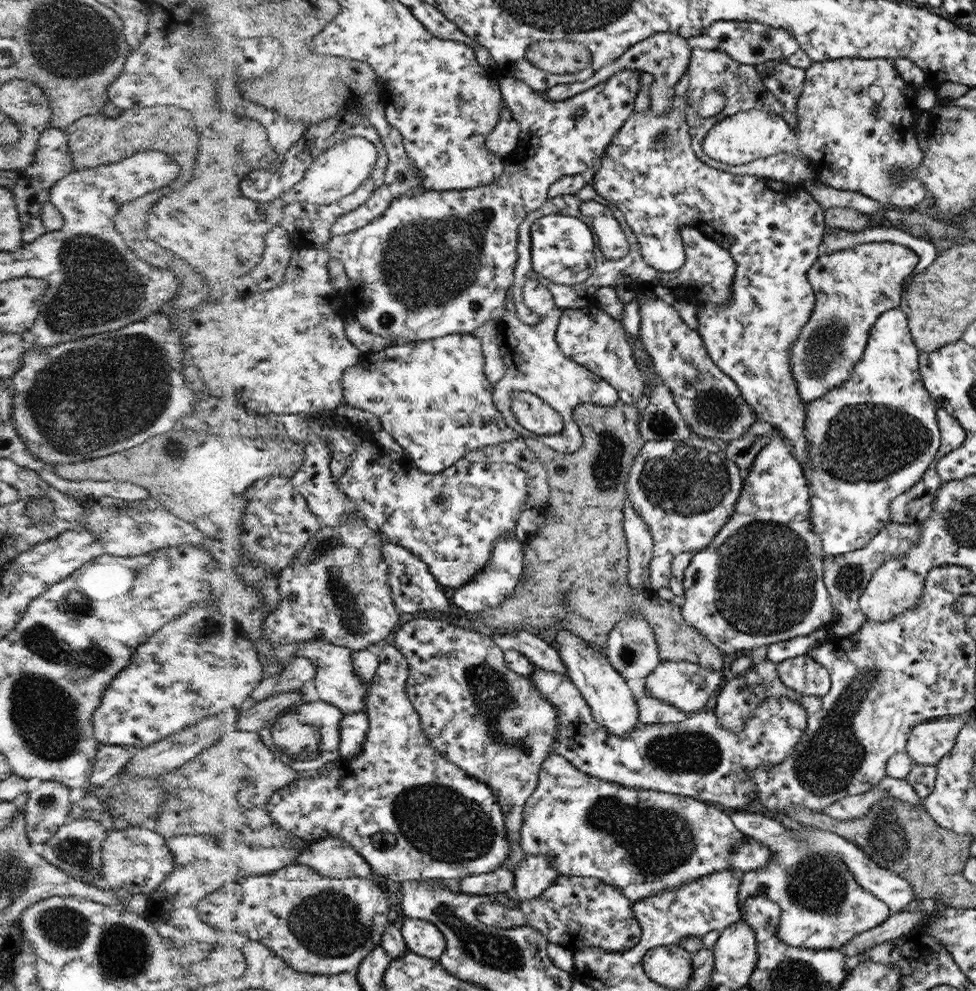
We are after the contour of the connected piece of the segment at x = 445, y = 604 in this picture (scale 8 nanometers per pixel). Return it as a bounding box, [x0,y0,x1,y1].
[385,538,452,614]

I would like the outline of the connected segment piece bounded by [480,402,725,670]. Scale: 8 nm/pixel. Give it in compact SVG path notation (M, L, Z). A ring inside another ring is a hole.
M619 402L615 406L604 407L591 403L576 406L572 411L572 419L579 427L583 437L582 446L575 453L560 453L538 440L524 438L524 443L534 451L540 464L547 470L549 498L543 512L545 523L539 528L535 537L524 548L526 554L527 580L520 581L515 592L502 604L488 608L480 614L486 626L499 634L517 632L526 628L539 631L545 626L555 625L557 628L567 627L574 634L584 638L588 647L596 650L607 647L607 640L620 620L624 620L631 610L637 610L642 618L648 621L658 643L658 654L661 662L694 662L712 670L725 670L724 657L707 635L702 634L683 617L679 601L667 601L660 598L656 591L647 589L635 590L626 580L628 572L629 549L624 534L625 512L627 504L627 482L631 474L631 466L646 444L640 432L638 408Z

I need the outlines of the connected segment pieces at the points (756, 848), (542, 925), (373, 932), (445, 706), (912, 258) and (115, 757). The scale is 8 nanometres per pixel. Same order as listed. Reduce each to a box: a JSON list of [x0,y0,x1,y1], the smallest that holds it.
[[731,837,770,874],[478,876,642,952],[196,864,393,975],[395,617,558,873],[790,242,918,404],[84,743,133,794]]

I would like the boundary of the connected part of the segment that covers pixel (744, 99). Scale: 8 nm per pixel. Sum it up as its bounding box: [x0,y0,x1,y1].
[684,47,797,152]

